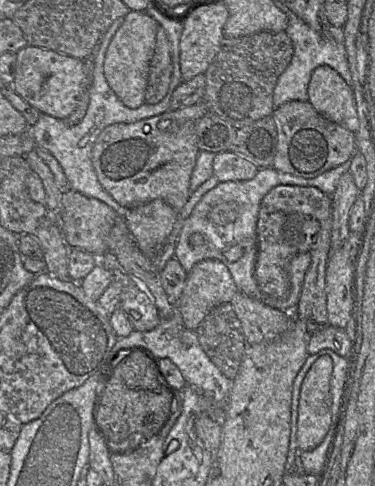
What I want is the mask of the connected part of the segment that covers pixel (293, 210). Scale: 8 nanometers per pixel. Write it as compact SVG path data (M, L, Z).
M278 185L262 199L257 221L257 260L254 276L259 289L272 297L286 297L290 290L289 266L292 259L302 253L309 253L322 222L332 215L332 197L316 187Z

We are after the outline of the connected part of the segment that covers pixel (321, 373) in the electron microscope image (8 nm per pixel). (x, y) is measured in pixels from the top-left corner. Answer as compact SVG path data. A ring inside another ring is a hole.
M329 356L320 357L306 374L299 398L297 444L299 451L311 451L321 444L330 430L330 379L333 363Z

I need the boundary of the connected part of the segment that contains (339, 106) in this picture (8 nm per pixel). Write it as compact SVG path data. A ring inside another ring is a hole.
M316 67L307 91L308 101L319 114L354 133L359 129L353 88L333 68Z

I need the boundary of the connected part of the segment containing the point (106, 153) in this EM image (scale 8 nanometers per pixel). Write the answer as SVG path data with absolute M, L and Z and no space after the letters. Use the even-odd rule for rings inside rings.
M204 102L140 120L106 127L92 148L92 165L102 187L125 208L162 199L178 213L190 197L190 179L200 152L196 122L208 112Z

